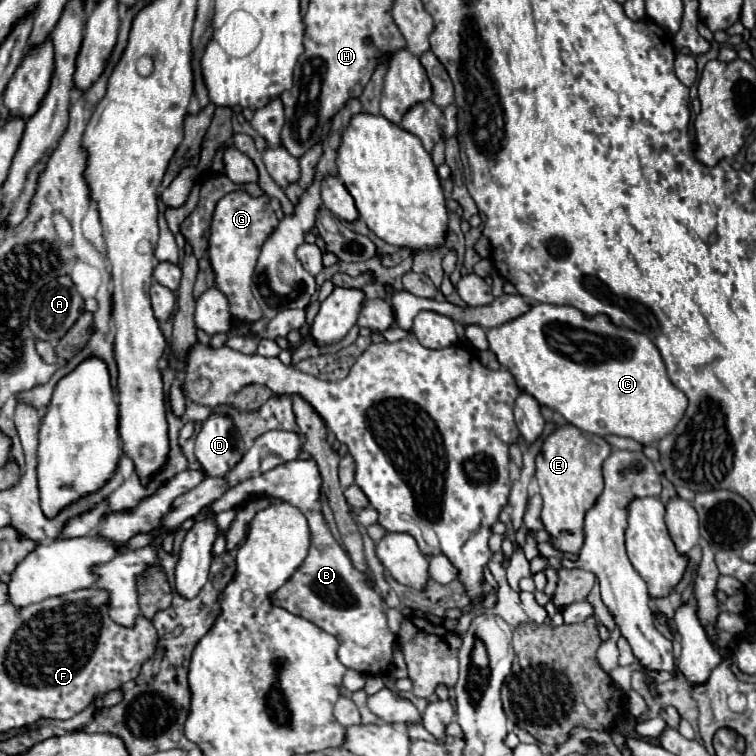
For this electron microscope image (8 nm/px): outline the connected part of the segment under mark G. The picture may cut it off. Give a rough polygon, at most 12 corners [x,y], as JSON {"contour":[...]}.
{"contour":[[265,194],[217,202],[215,286],[237,320],[261,318],[251,274],[279,220]]}

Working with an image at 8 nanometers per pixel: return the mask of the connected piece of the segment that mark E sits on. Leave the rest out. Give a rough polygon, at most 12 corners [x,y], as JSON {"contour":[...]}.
{"contour":[[557,426],[535,458],[541,520],[561,552],[583,546],[611,446]]}

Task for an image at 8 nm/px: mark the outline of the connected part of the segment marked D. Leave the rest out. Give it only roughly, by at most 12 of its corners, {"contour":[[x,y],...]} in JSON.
{"contour":[[209,414],[195,436],[207,476],[223,476],[245,446],[233,418]]}

